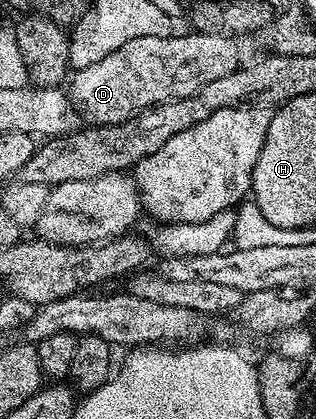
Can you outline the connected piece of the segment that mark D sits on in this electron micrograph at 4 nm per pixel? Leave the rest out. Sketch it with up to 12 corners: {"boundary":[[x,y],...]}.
{"boundary":[[139,36],[83,70],[79,119],[120,124],[238,69],[233,37]]}

